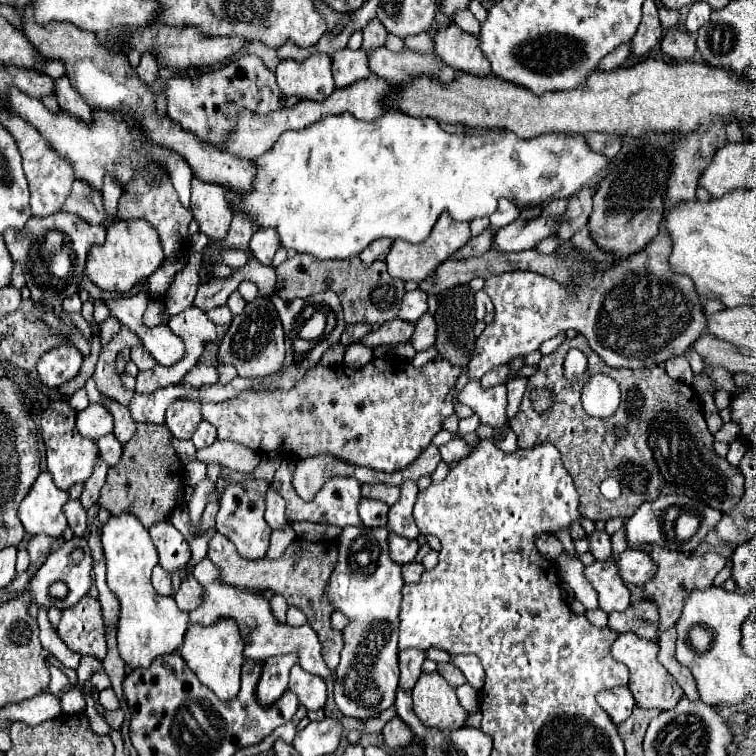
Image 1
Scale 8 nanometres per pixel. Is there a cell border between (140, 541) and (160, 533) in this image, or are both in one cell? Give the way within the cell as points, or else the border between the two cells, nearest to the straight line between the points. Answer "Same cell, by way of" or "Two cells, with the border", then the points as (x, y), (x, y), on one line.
Two cells, with the border (149, 530), (151, 539), (153, 540), (153, 543), (155, 544), (155, 547), (158, 551), (158, 564)

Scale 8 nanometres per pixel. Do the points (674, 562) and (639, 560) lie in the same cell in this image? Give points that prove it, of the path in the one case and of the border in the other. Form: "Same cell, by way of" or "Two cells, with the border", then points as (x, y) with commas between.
Two cells, with the border (640, 586), (653, 579), (658, 571), (658, 563), (654, 562), (647, 549)

